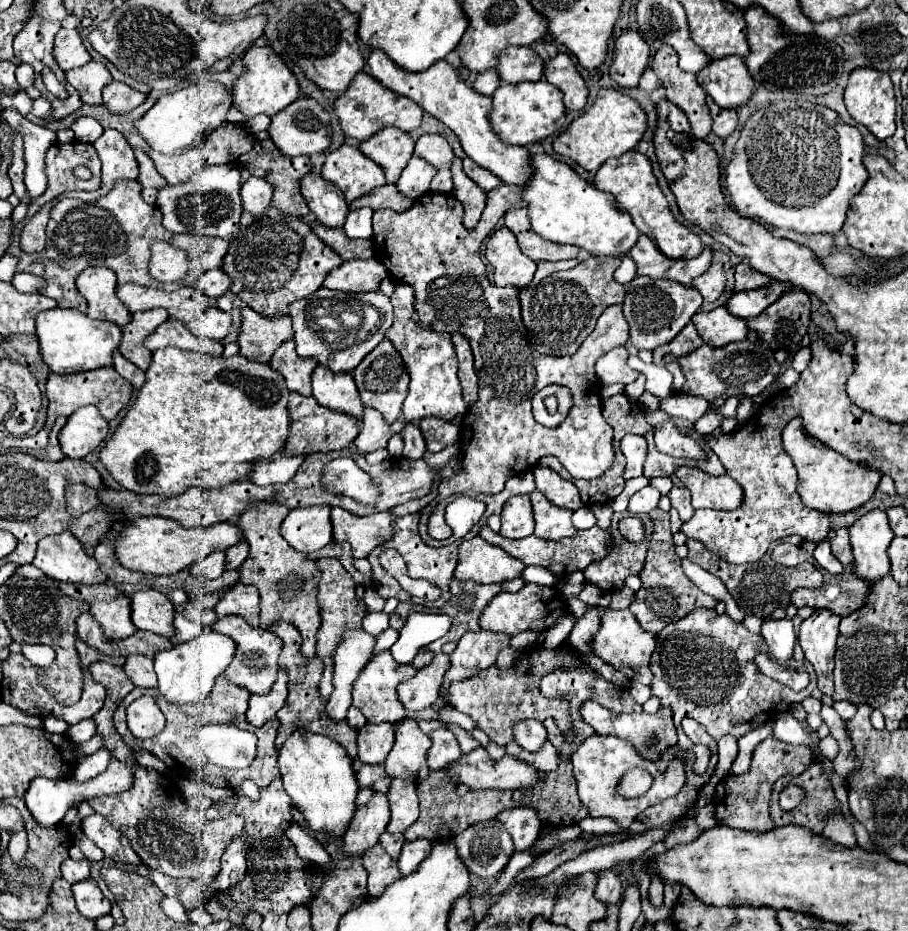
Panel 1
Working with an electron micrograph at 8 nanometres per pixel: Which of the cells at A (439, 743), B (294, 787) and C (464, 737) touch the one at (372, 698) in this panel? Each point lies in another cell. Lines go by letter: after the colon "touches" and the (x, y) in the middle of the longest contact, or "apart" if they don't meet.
A: apart
B: apart
C: apart

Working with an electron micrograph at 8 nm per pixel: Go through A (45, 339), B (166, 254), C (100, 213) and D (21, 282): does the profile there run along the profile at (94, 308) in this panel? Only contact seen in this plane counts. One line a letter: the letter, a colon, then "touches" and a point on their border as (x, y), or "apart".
A: touches (102, 319)
B: apart
C: touches (78, 288)
D: apart

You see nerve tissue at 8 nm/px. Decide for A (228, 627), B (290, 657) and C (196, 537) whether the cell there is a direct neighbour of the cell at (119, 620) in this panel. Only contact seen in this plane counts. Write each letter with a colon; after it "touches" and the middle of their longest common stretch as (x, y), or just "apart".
A: apart
B: apart
C: apart

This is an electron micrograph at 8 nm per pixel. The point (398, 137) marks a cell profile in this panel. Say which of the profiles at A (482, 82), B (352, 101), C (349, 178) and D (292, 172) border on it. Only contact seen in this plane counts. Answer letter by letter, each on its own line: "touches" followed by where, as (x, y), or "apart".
A: apart
B: touches (383, 129)
C: touches (373, 161)
D: apart

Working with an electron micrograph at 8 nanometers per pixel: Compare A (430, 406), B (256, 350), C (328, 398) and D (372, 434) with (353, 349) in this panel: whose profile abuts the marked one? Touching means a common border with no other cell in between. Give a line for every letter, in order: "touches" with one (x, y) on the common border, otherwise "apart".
A: touches (393, 317)
B: touches (291, 326)
C: touches (333, 371)
D: apart

